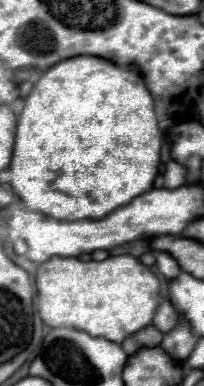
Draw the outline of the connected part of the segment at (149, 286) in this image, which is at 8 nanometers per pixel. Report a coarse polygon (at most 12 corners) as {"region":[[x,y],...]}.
{"region":[[55,256],[37,310],[121,344],[153,322],[159,278],[133,256]]}

